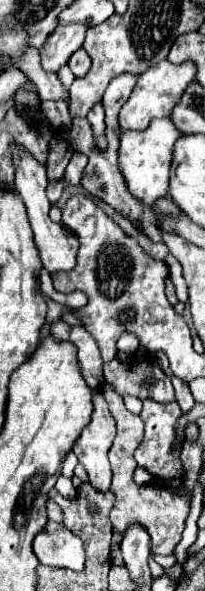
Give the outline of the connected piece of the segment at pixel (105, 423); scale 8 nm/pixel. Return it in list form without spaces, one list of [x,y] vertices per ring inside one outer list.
[[[96,388],[94,390],[94,414],[92,422],[80,438],[76,440],[72,452],[78,456],[80,464],[86,468],[88,478],[92,488],[96,490],[108,490],[112,472],[110,472],[110,462],[108,462],[108,450],[114,440],[114,418],[108,412],[108,404],[102,398],[102,392]]]

